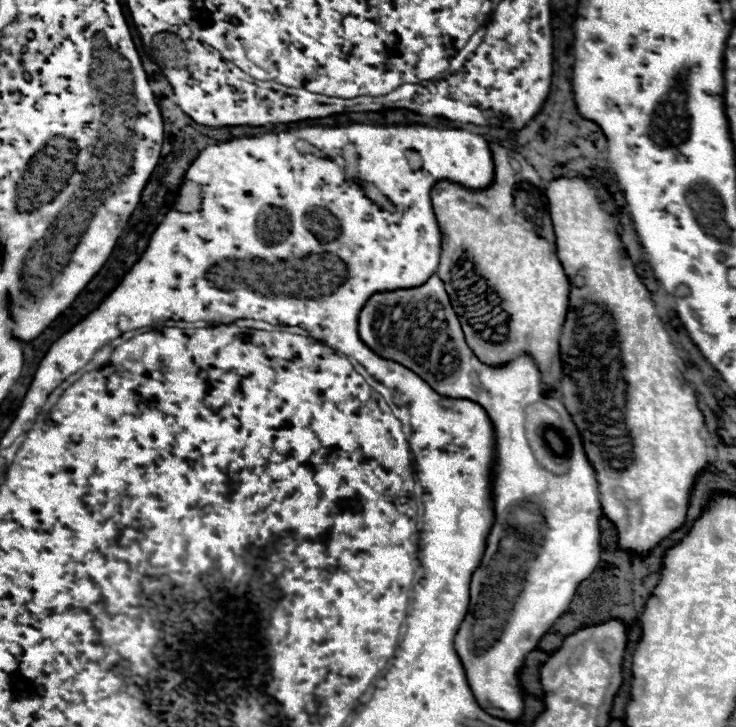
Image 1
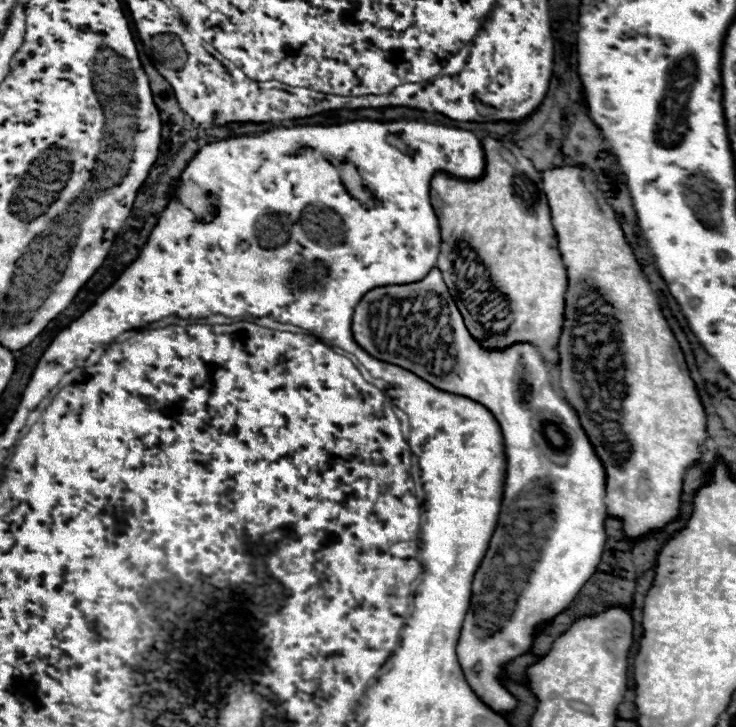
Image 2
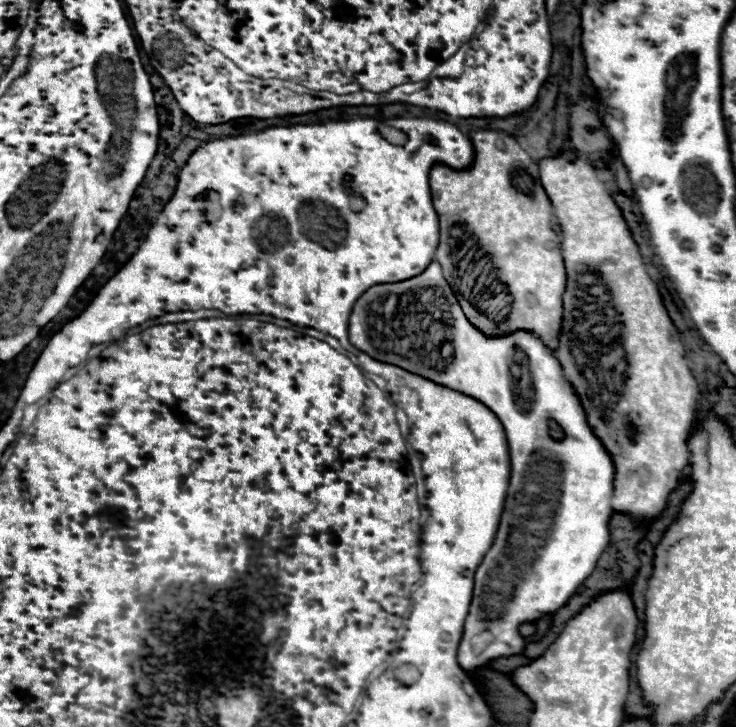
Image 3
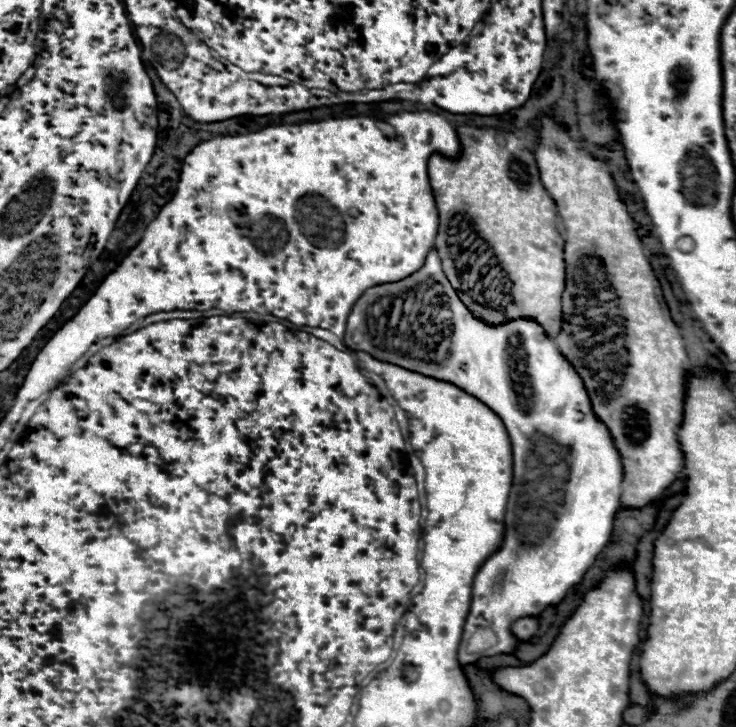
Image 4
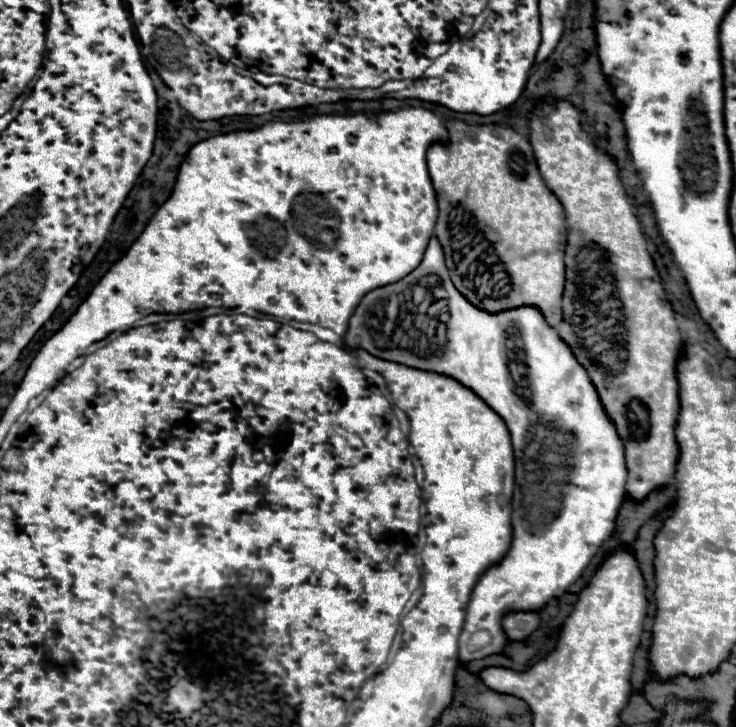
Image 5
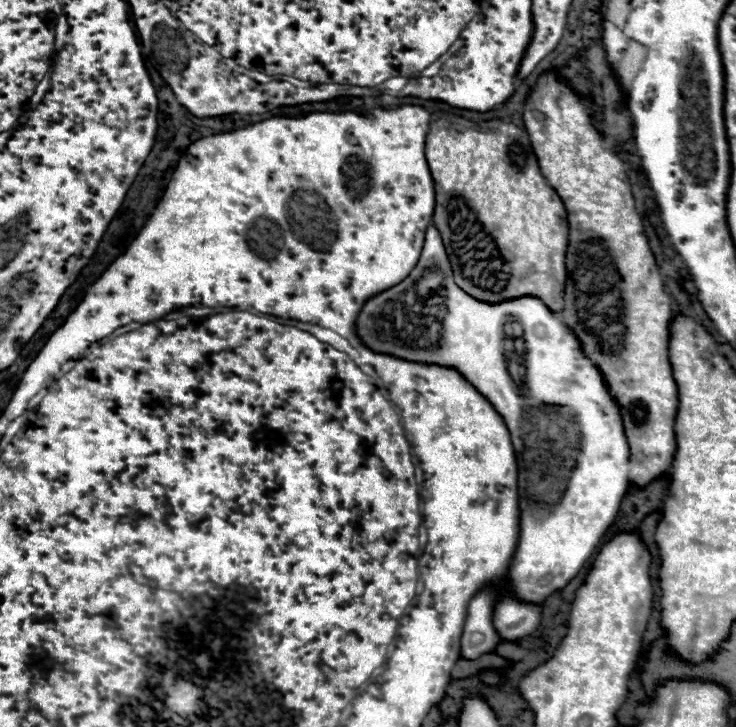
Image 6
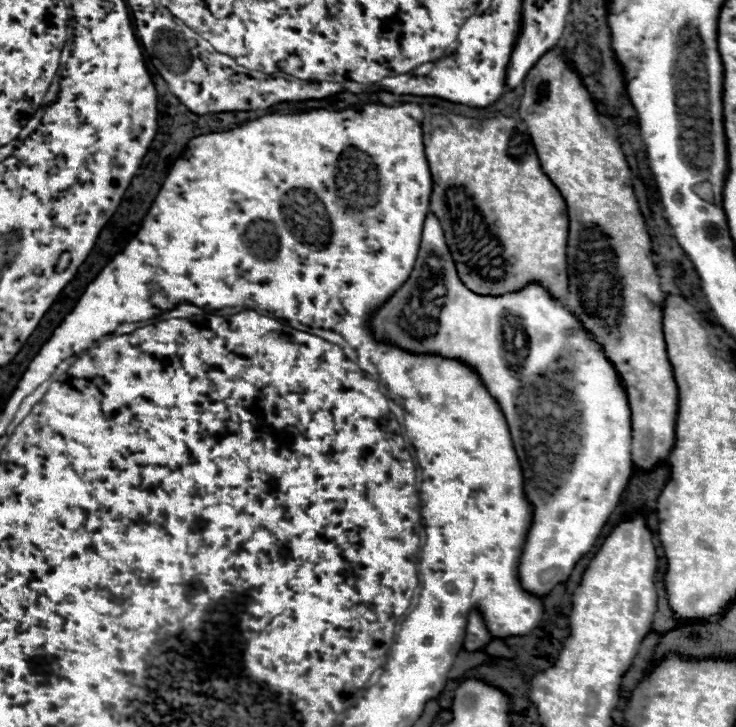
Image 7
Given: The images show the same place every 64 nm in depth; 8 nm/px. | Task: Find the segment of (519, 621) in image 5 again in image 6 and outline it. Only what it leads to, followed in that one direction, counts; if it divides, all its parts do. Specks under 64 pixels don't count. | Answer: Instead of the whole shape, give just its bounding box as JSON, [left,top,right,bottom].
[494,598,542,640]

